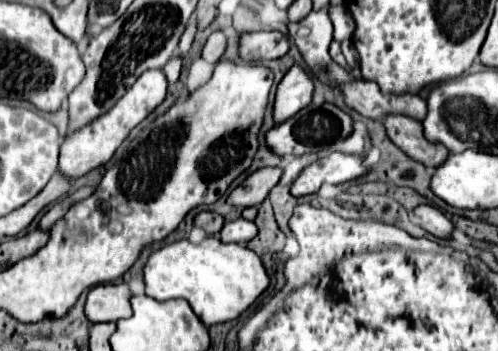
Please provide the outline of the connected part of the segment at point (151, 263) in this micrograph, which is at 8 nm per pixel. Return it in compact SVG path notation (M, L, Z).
M204 238L200 244L176 240L158 250L152 250L144 266L146 294L158 302L184 298L206 324L220 324L238 318L270 284L258 254L242 244L224 244L216 238Z

